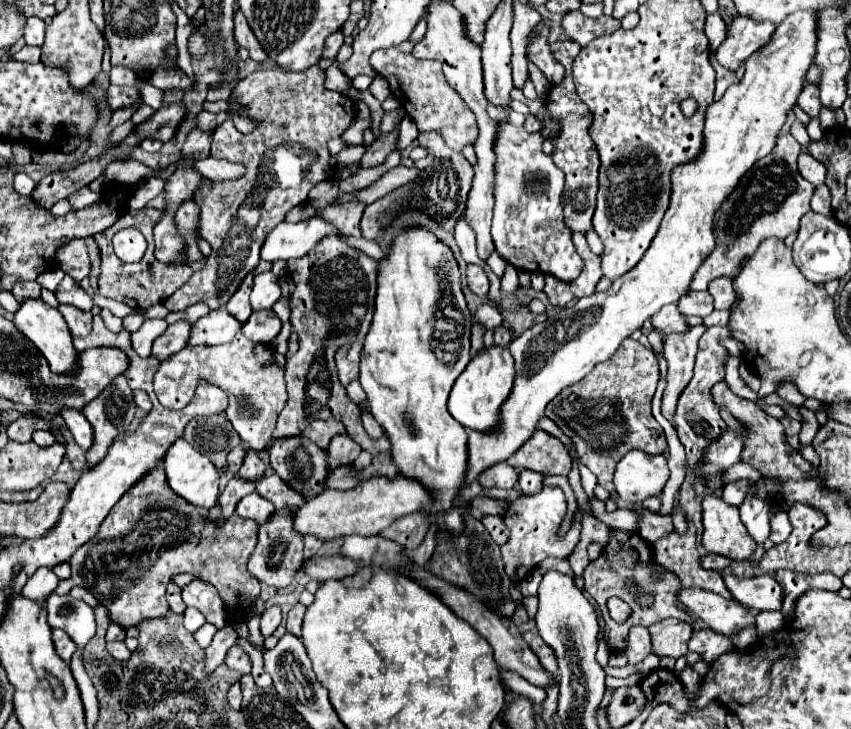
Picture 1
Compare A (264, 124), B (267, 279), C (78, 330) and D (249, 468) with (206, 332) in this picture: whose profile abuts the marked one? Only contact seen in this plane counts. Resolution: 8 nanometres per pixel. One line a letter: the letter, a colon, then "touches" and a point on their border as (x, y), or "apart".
A: touches (216, 308)
B: apart
C: apart
D: apart

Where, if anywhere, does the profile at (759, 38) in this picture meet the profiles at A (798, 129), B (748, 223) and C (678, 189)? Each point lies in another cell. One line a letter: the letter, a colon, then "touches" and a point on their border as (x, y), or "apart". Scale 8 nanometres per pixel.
A: apart
B: apart
C: touches (761, 46)

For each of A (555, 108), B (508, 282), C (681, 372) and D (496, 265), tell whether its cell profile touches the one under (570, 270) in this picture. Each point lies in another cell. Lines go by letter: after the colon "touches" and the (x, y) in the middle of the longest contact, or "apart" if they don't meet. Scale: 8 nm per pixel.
A: touches (561, 193)
B: touches (513, 265)
C: apart
D: touches (501, 256)

